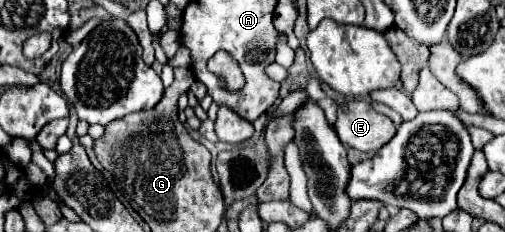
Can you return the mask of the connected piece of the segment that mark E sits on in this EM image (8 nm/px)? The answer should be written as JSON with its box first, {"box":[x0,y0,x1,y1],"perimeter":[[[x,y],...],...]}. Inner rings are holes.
{"box":[335,100,395,152],"perimeter":[[[351,100],[337,108],[335,132],[339,140],[361,152],[377,152],[395,136],[393,122],[375,112],[365,100]]]}

